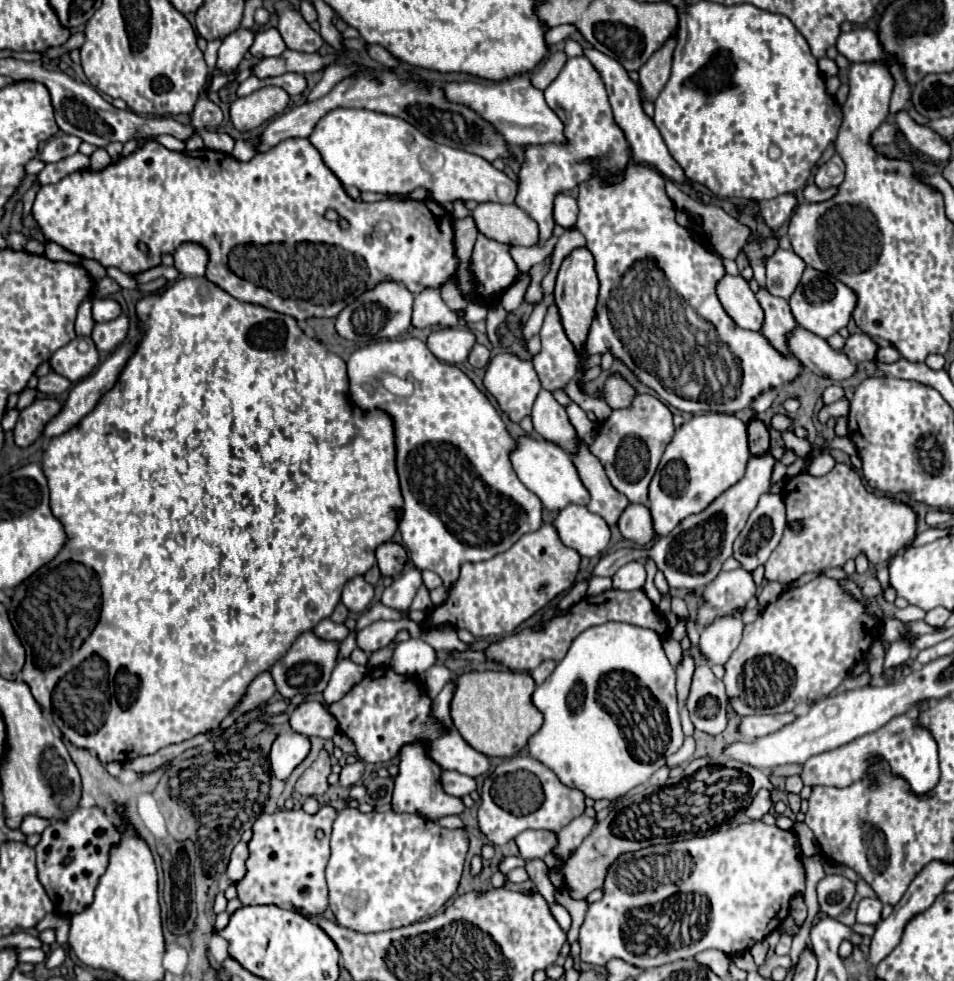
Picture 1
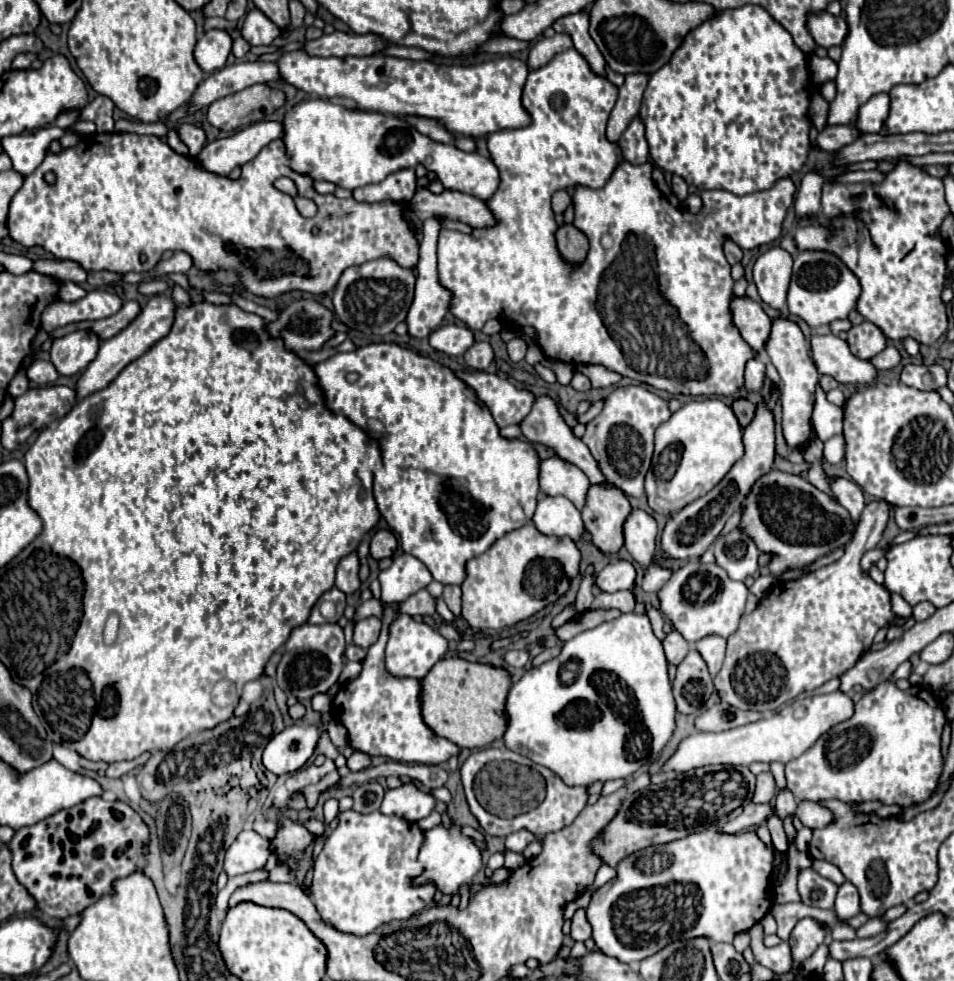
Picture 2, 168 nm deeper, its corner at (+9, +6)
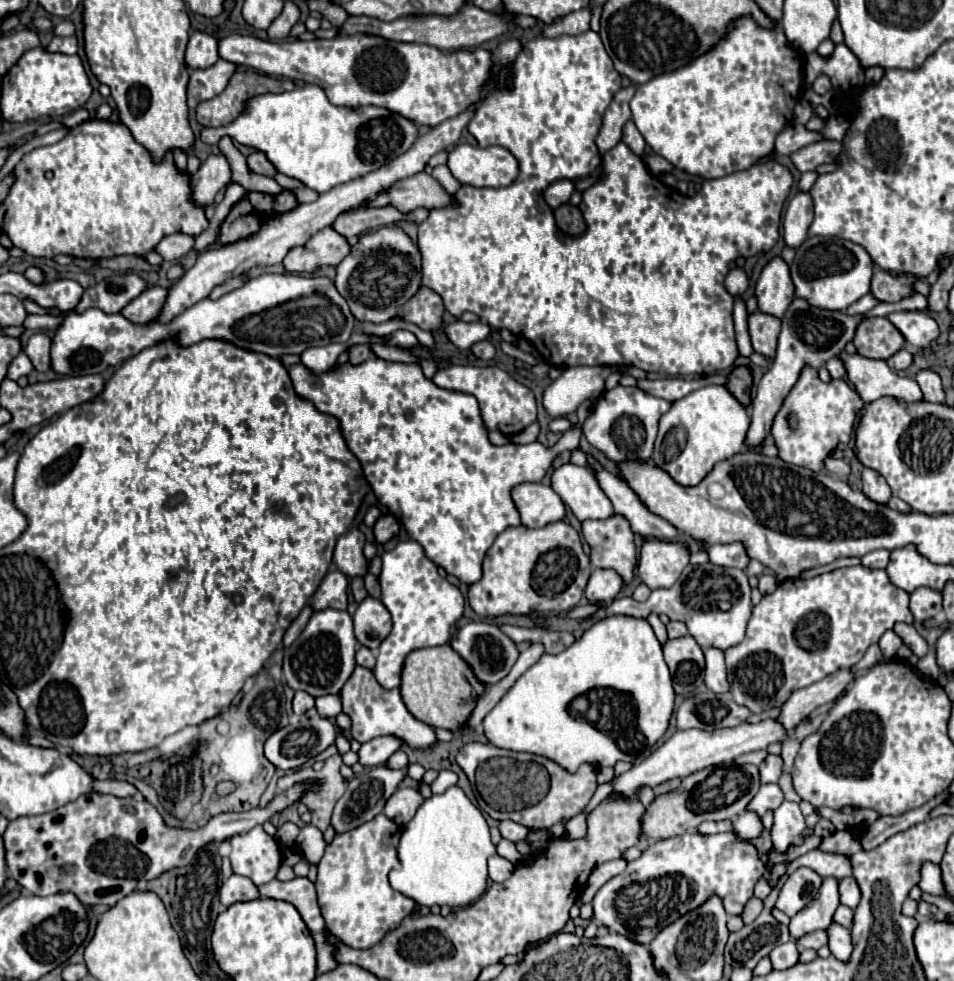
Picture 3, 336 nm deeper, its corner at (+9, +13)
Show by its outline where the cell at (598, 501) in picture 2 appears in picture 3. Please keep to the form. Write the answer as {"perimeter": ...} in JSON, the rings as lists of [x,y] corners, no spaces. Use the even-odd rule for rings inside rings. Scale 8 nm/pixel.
{"perimeter":[[[615,514],[607,520],[587,520],[583,522],[583,538],[591,546],[591,564],[593,568],[615,570],[623,578],[623,586],[633,580],[633,568],[637,564],[637,548],[635,548],[635,534],[631,532],[629,522]]]}

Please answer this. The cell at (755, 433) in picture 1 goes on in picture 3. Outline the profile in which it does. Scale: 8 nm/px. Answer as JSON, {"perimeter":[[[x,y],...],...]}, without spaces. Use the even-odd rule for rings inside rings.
{"perimeter":[[[737,366],[729,372],[727,376],[727,382],[725,386],[729,388],[729,392],[743,404],[743,406],[749,406],[751,398],[751,384],[753,384],[753,378],[751,378],[751,370],[749,366]]]}

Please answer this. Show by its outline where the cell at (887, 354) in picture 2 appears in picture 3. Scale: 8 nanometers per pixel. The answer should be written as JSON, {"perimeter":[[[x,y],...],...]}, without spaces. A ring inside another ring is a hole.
{"perimeter":[[[899,350],[897,354],[893,354],[889,360],[887,360],[887,366],[891,368],[891,370],[895,370],[895,372],[899,372],[899,370],[905,370],[905,368],[909,368],[913,364],[913,356],[911,356],[911,352],[909,350]]]}

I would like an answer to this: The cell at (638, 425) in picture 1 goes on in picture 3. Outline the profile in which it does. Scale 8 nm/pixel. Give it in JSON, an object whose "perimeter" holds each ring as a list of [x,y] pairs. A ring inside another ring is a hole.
{"perimeter":[[[615,386],[613,390],[607,390],[601,394],[593,410],[589,412],[587,420],[583,422],[583,434],[587,436],[589,444],[605,452],[605,456],[613,462],[639,458],[647,460],[653,452],[653,442],[657,436],[657,422],[661,414],[665,414],[671,408],[671,404],[663,398],[655,398],[641,388],[627,388],[627,386]]]}

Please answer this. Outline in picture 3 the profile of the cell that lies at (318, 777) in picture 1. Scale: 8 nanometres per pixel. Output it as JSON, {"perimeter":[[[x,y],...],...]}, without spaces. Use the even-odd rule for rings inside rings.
{"perimeter":[[[335,754],[323,764],[323,768],[319,772],[313,768],[301,768],[301,770],[281,776],[277,782],[281,792],[289,790],[297,782],[317,782],[315,790],[307,792],[303,804],[309,808],[309,812],[313,816],[311,824],[317,826],[321,832],[325,832],[329,828],[335,802],[343,796],[343,792],[347,788],[345,780],[339,774],[339,766],[341,766],[341,756]]]}

